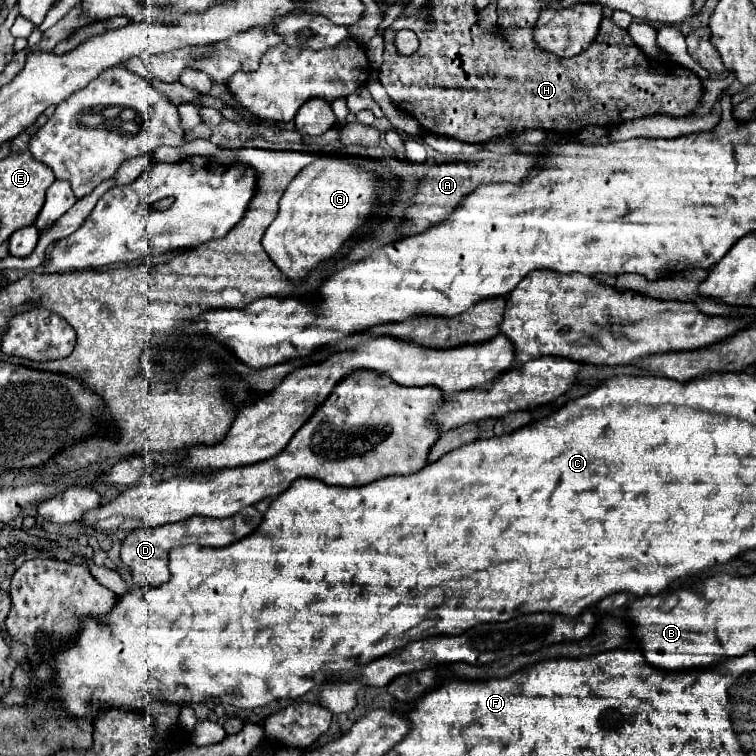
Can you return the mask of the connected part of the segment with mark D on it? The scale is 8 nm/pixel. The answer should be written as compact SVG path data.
M246 507L244 511L226 517L226 519L210 519L210 517L190 517L186 521L178 523L168 523L160 527L148 527L148 529L134 529L124 541L122 541L122 561L132 569L134 583L138 587L160 587L164 581L170 579L170 569L168 569L168 555L174 547L188 545L188 543L198 543L202 547L226 547L242 537L250 535L256 531L260 525L262 515L256 511L256 507Z

